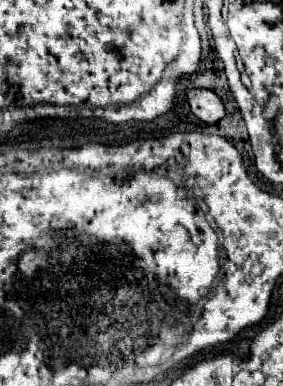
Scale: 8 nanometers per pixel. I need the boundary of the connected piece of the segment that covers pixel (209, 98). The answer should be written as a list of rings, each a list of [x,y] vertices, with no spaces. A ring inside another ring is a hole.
[[[187,88],[187,102],[191,112],[203,122],[219,122],[225,116],[225,108],[221,98],[213,90],[205,88]]]

